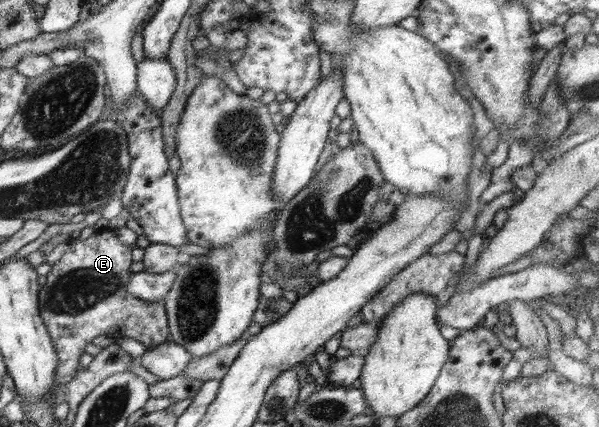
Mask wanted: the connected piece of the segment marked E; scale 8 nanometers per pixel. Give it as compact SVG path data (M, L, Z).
M115 230L110 234L108 232L94 234L86 240L72 238L69 247L48 272L47 281L39 292L39 309L57 351L59 363L55 372L56 382L61 382L66 375L78 372L76 369L81 368L78 361L86 345L99 336L111 337L115 342L125 337L132 338L148 348L159 346L168 340L169 324L163 300L145 301L128 292L127 282L133 275L130 270L133 263L131 250L130 246L120 242Z

